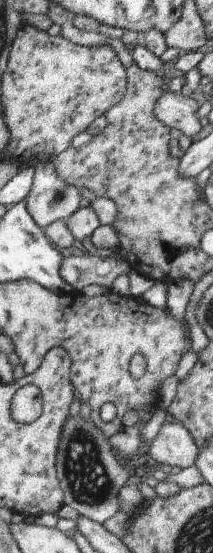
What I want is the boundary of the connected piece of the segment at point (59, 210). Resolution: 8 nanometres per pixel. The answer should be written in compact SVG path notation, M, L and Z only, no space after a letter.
M46 160L36 164L33 189L24 200L31 217L45 229L54 221L68 221L80 210L81 191L57 176L55 163Z

